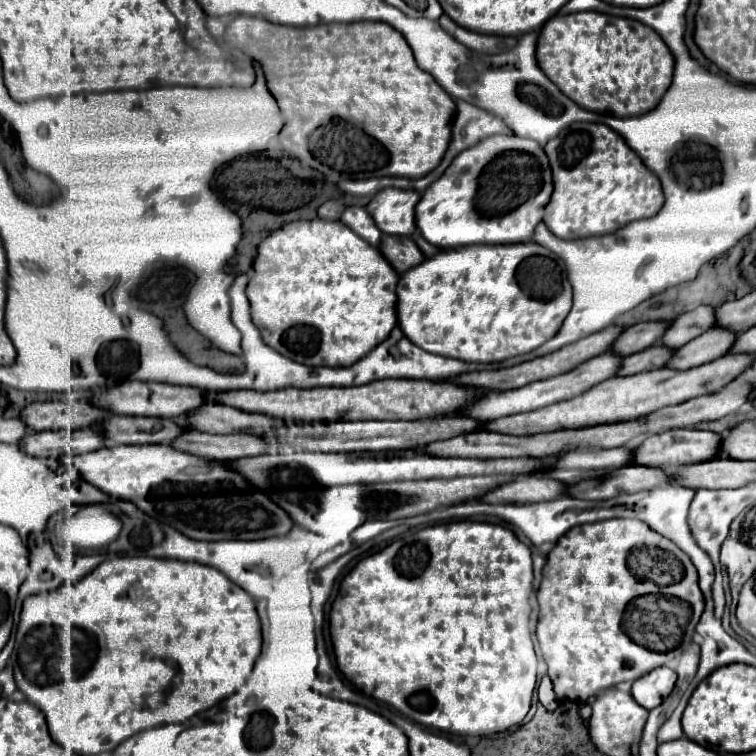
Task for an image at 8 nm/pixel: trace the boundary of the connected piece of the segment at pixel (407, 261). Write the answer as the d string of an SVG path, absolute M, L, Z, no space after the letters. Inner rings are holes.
M384 234L382 240L380 240L380 252L392 264L392 268L398 274L410 270L410 266L416 266L424 258L420 248L408 236L406 238L396 238L396 236Z

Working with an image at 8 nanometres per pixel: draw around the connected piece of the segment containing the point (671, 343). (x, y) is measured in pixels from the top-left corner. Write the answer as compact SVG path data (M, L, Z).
M698 306L696 310L686 312L678 316L674 322L670 322L666 332L662 334L660 340L654 342L654 346L668 346L670 350L676 350L686 342L690 342L692 338L696 338L698 334L710 330L712 326L714 326L714 308Z

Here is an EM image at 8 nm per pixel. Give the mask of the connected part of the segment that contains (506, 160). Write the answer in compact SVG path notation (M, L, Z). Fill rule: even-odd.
M514 134L490 136L458 154L446 168L446 172L426 188L416 206L416 226L422 232L422 236L436 248L456 248L466 244L530 242L536 224L542 222L542 214L550 200L550 194L552 174L542 146L526 138L518 138Z

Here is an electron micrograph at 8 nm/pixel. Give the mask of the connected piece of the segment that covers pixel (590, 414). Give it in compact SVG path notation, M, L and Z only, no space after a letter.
M730 354L730 356L716 358L714 362L708 362L692 370L684 370L684 372L658 368L646 374L634 374L630 378L608 378L576 398L556 402L552 406L544 406L532 412L512 414L506 418L486 422L482 424L482 430L510 434L510 436L528 436L528 434L540 434L540 432L556 432L556 430L588 428L588 426L610 424L610 422L624 422L624 420L660 410L662 406L674 406L676 402L686 402L694 396L710 394L712 390L718 390L726 382L734 380L742 372L742 366L750 366L750 362L754 362L754 354Z

